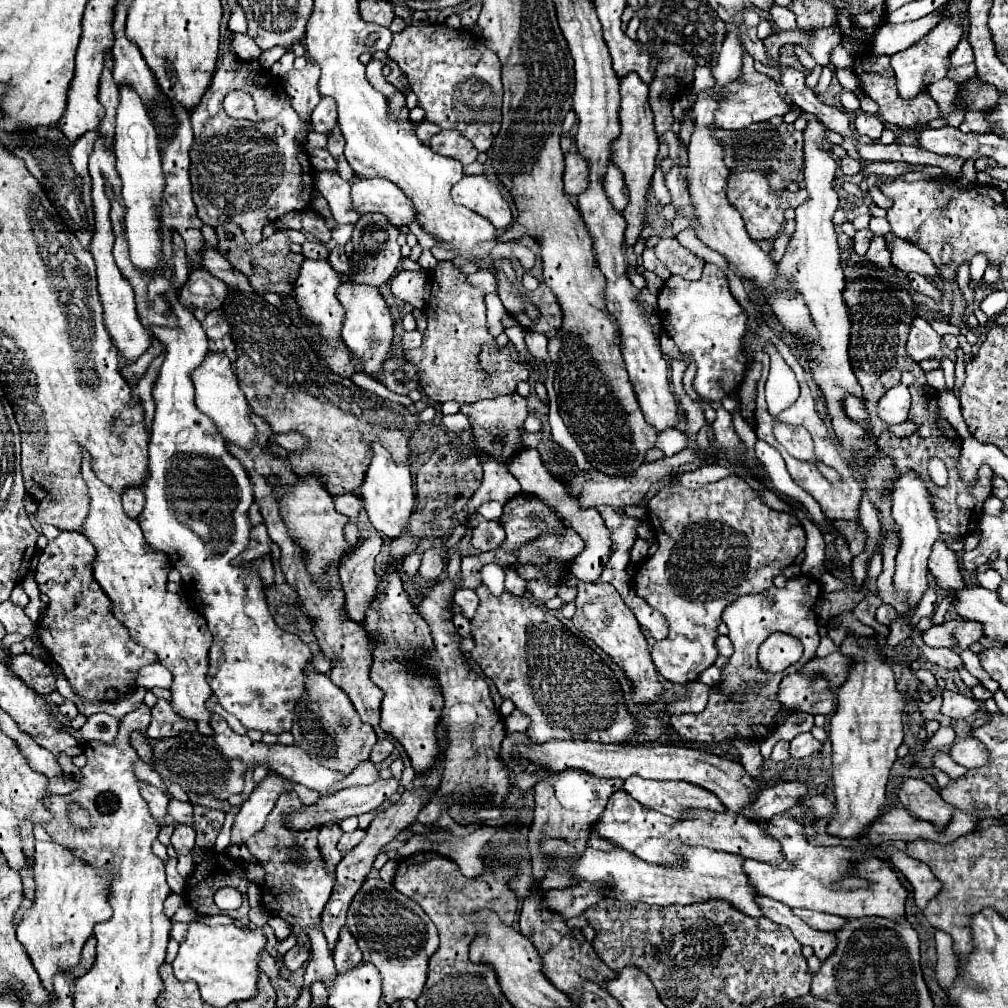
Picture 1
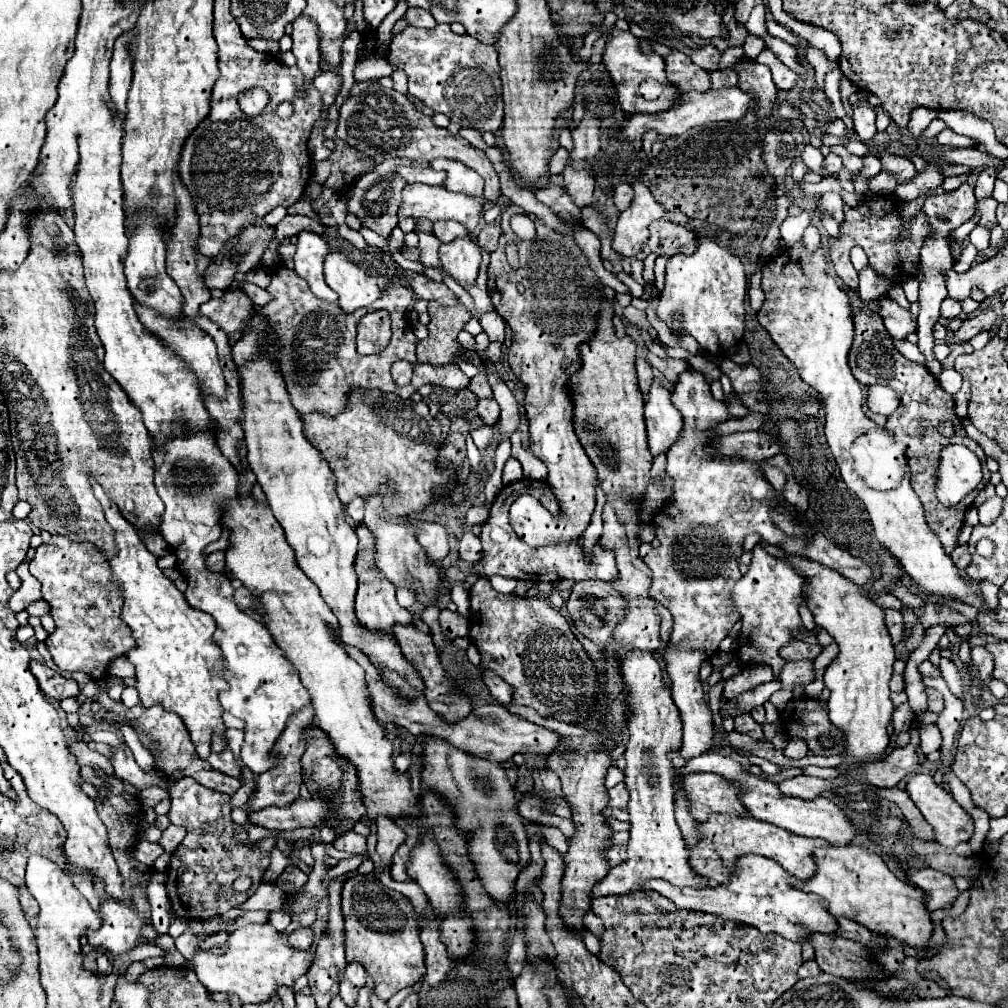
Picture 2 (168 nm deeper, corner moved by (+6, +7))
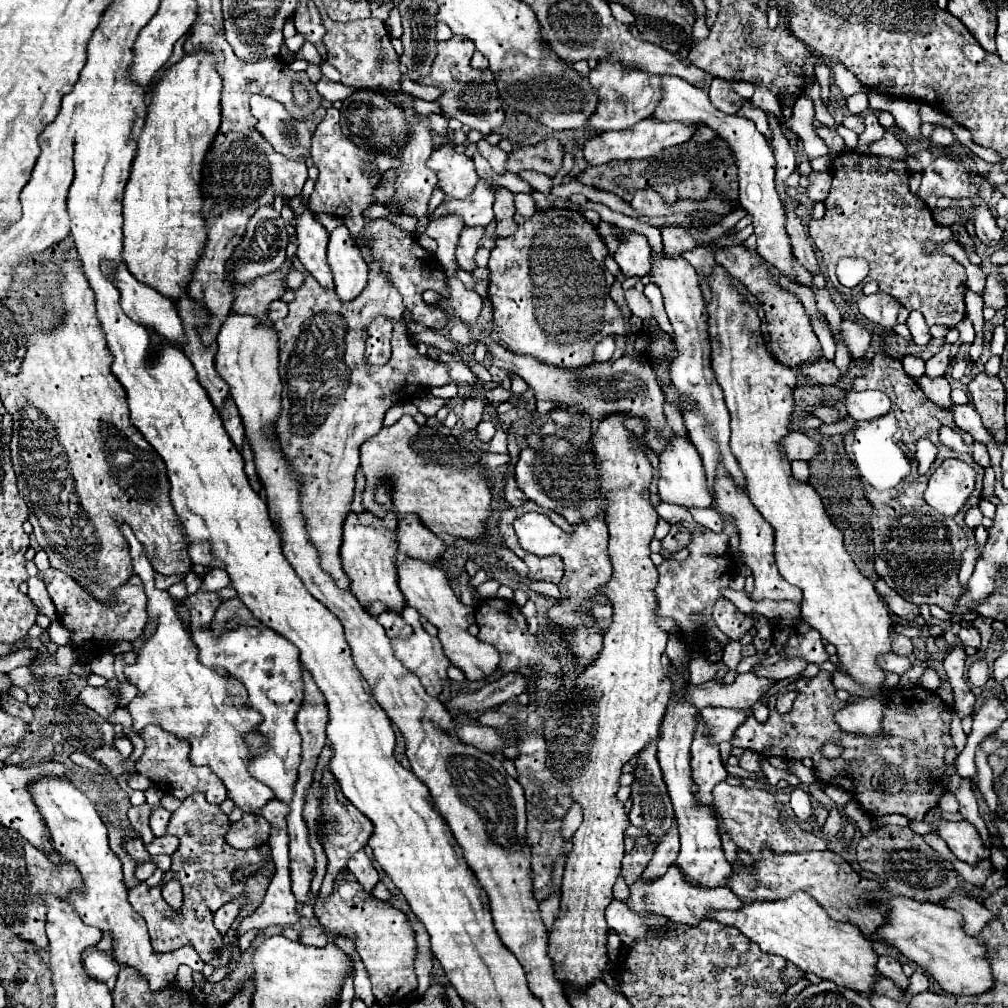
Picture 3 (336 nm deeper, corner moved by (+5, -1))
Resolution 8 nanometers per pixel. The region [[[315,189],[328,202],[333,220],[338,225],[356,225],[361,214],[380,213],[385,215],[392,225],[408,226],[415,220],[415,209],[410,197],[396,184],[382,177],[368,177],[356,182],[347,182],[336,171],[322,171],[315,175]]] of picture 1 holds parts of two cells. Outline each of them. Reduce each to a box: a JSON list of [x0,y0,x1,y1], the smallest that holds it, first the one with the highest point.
[[315,171,360,225],[351,177,415,227]]

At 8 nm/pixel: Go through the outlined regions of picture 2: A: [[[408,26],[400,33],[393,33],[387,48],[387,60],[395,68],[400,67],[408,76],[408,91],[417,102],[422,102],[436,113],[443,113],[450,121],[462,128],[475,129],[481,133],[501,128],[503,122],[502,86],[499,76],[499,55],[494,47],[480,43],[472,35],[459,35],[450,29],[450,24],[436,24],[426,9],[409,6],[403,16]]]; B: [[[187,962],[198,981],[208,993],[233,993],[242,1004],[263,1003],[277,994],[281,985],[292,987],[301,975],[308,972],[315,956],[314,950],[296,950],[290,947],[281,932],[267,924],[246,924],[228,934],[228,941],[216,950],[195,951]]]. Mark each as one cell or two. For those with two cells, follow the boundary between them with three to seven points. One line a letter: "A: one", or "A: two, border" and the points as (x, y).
A: two, border (437, 24), (432, 28), (408, 25)
B: one

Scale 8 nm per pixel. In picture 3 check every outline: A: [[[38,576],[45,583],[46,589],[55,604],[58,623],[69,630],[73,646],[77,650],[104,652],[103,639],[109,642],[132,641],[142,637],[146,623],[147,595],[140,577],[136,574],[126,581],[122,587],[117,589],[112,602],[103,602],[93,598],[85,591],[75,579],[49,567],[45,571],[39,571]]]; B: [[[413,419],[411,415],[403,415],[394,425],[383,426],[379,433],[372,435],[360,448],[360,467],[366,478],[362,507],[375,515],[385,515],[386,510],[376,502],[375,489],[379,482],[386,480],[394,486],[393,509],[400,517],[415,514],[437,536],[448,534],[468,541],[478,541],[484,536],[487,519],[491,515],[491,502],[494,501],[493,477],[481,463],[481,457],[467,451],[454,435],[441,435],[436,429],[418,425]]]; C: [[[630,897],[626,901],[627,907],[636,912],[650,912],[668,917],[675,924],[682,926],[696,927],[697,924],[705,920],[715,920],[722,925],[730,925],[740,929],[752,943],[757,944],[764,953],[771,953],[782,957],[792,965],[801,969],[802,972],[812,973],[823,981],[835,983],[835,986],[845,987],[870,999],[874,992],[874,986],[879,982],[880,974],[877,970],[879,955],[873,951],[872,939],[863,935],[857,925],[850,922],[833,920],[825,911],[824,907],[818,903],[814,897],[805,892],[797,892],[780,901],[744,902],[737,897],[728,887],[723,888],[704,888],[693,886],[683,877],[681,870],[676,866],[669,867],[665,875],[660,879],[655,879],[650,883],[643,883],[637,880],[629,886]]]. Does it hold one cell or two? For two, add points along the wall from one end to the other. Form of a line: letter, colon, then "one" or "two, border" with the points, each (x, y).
A: one
B: one
C: two, border (746, 904), (737, 910), (711, 909), (707, 913), (710, 919)

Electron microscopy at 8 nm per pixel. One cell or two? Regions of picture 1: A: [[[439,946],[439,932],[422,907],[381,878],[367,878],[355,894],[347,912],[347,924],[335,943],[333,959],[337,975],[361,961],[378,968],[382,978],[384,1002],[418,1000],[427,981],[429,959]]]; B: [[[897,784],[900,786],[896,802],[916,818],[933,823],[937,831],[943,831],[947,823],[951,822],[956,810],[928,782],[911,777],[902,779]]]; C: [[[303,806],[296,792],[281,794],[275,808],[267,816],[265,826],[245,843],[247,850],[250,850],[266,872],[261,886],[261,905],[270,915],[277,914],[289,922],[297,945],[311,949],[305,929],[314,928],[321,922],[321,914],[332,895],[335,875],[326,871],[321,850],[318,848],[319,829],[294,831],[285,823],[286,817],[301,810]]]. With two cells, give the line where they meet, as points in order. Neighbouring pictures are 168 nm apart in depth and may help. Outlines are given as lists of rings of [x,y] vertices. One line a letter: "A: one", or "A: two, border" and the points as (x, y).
A: two, border (347, 926), (347, 930), (354, 938), (363, 960)
B: one
C: one

